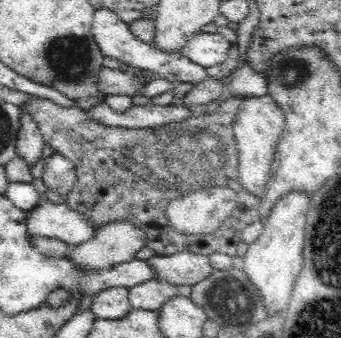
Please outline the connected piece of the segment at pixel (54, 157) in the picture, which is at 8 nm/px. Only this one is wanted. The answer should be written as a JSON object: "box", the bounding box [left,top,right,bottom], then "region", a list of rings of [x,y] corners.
{"box":[42,151,77,199],"region":[[[48,151],[43,167],[42,183],[66,199],[77,182],[73,162],[59,153]]]}

